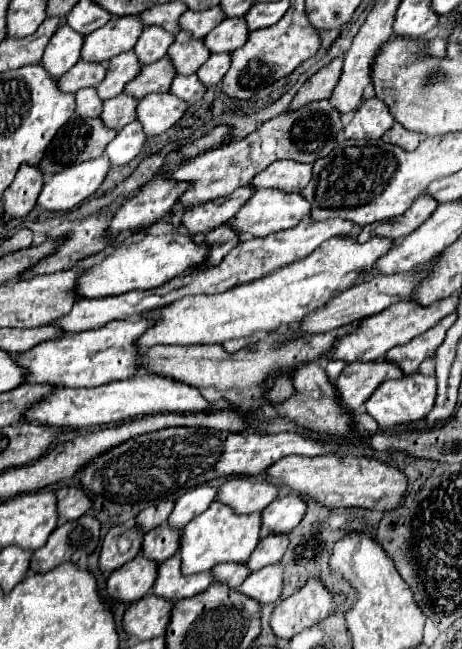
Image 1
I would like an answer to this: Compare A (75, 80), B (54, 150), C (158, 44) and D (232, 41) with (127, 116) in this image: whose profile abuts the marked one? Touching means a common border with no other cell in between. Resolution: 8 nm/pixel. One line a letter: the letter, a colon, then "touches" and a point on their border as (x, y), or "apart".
A: apart
B: touches (106, 125)
C: apart
D: apart

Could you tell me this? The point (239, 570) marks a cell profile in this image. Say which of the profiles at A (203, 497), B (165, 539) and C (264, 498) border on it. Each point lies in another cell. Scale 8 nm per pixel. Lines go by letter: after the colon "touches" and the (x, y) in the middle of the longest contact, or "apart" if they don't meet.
A: apart
B: apart
C: apart

